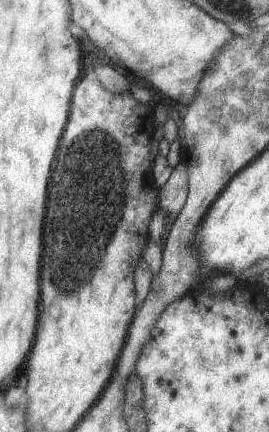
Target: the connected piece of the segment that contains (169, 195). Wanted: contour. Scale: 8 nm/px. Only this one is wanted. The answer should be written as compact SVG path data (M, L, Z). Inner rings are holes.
M182 160L173 168L168 181L160 188L160 208L168 217L173 218L184 206L188 196L188 160Z

